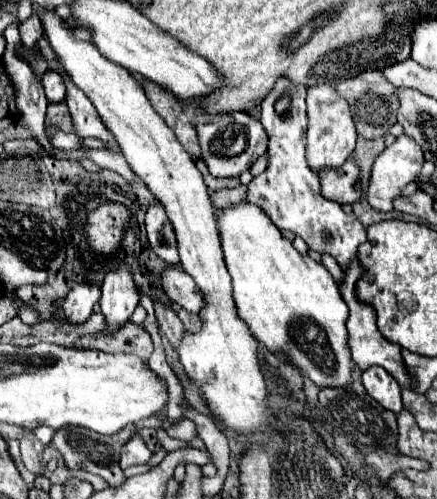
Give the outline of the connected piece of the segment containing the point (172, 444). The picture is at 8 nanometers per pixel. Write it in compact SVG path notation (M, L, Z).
M161 427L157 429L157 437L160 445L168 452L177 450L187 445L187 443L183 441L169 437L165 430Z

